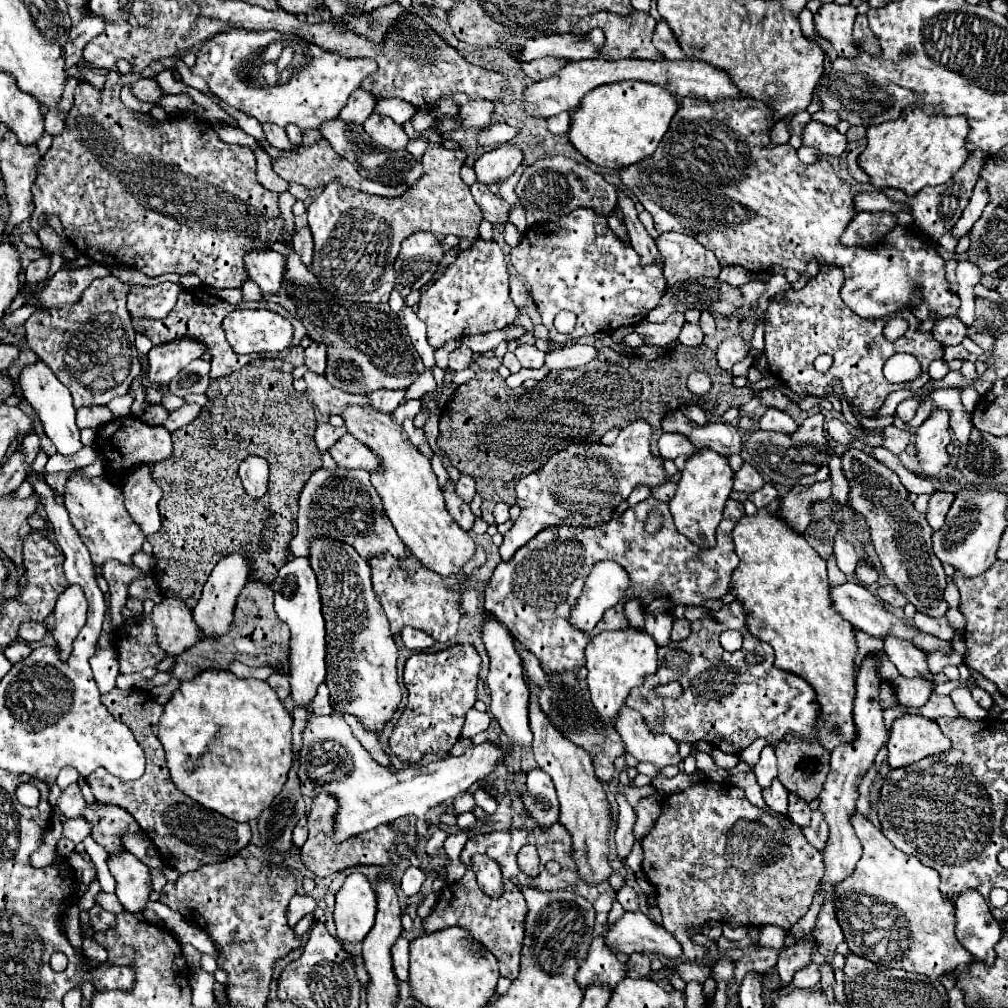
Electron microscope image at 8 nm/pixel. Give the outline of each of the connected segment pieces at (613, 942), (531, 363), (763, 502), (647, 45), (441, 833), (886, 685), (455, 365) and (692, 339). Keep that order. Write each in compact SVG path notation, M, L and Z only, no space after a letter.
M625 911L615 923L607 925L605 945L613 953L663 953L669 959L679 959L681 945L661 925L649 921L641 911Z
M529 343L517 345L515 355L521 361L521 365L529 367L529 369L539 369L539 367L543 367L543 361L545 361L545 353L541 349L537 349L535 345L529 345Z
M765 483L759 491L755 491L755 493L749 495L749 501L753 501L757 509L763 509L763 507L767 507L775 497L777 497L777 489L775 489L771 483Z
M599 11L593 15L587 15L577 21L577 25L571 29L573 35L587 35L591 29L599 27L605 33L605 45L599 49L601 59L619 61L619 59L649 59L655 61L655 47L651 45L651 33L655 31L655 19L645 11L631 11L629 15L621 17L615 13Z
M439 829L432 838L430 838L426 844L425 850L428 854L432 854L439 850L444 850L443 843L447 838L447 834L444 830Z
M883 681L879 685L879 703L881 703L881 709L889 709L889 707L895 707L899 703L895 697L893 685L889 681Z
M461 345L459 349L455 349L455 351L449 355L447 367L449 367L451 371L463 371L463 369L469 367L471 355L473 355L473 351L471 351L467 345Z
M685 323L679 333L679 343L687 347L699 347L703 343L703 331L699 329L699 325Z

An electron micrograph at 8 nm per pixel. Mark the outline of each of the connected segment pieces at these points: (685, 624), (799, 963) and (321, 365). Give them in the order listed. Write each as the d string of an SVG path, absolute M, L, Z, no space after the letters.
M675 619L673 633L671 633L671 641L683 641L683 639L689 637L689 633L691 633L689 621L687 619Z
M805 941L805 943L797 943L797 945L785 949L779 955L775 969L777 969L777 973L785 985L791 983L791 979L797 971L805 969L811 963L811 953L813 953L813 943Z
M311 343L305 349L305 365L309 367L309 371L323 375L325 373L325 359L327 357L327 349L323 349L321 343Z

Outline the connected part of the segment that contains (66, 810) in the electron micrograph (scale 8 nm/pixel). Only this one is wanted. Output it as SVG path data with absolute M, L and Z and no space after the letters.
M71 783L67 789L63 789L61 797L57 799L57 807L63 815L67 817L81 817L83 809L85 809L85 799L81 795L81 789L77 783Z

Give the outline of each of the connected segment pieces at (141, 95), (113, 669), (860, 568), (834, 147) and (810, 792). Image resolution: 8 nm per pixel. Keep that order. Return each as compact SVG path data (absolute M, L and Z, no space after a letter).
M137 79L135 83L131 83L131 93L137 99L149 101L149 103L157 101L163 95L163 91L161 91L161 87L157 85L155 79Z
M97 647L93 657L91 657L91 671L93 671L93 679L99 687L99 693L105 695L115 687L115 677L119 675L119 663L115 661L115 653L113 649L101 649Z
M859 559L857 569L855 569L855 577L857 577L857 581L859 581L863 587L871 587L873 583L877 583L879 573L877 573L877 569L875 569L873 563L867 563L865 559Z
M809 121L803 129L803 145L815 147L819 153L841 157L847 147L847 137L833 127L825 127L819 121Z
M789 735L775 747L775 753L781 785L801 801L813 801L821 793L829 773L829 751L823 749L823 745Z

